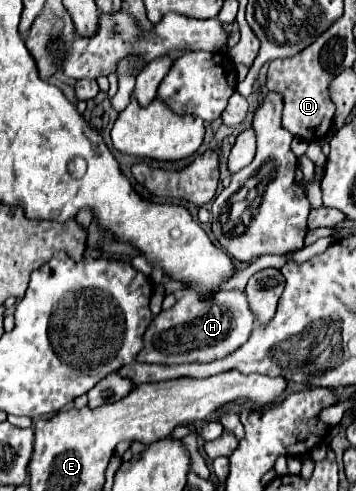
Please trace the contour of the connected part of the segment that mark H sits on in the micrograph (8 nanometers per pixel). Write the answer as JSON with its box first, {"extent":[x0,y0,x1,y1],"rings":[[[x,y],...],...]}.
{"extent":[137,290,255,364],"rings":[[[219,290],[211,302],[203,302],[197,292],[181,292],[175,306],[161,310],[143,334],[143,350],[137,362],[147,364],[185,364],[185,362],[213,362],[233,354],[241,348],[251,330],[255,316],[247,306],[247,296],[241,290]]]}

